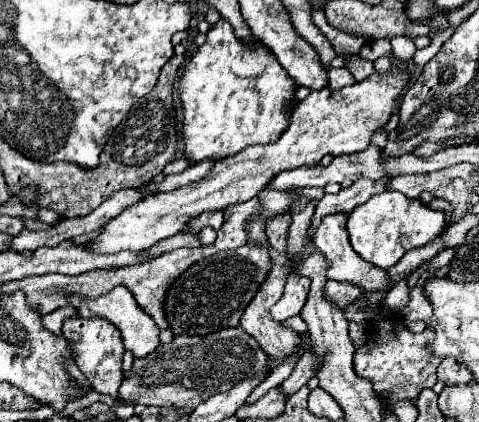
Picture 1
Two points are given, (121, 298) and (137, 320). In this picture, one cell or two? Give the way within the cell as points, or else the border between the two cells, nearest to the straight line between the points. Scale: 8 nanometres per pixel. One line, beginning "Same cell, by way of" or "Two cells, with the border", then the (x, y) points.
Same cell, by way of (129, 309)

